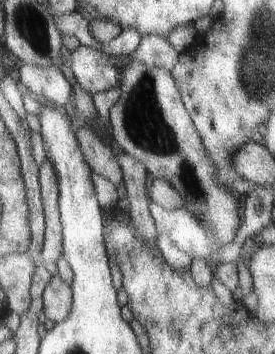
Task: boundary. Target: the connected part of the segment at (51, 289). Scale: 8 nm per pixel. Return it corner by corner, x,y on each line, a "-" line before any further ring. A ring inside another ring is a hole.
60,275
51,279
45,289
43,300
44,313
55,324
66,321
71,316
74,303
73,289

